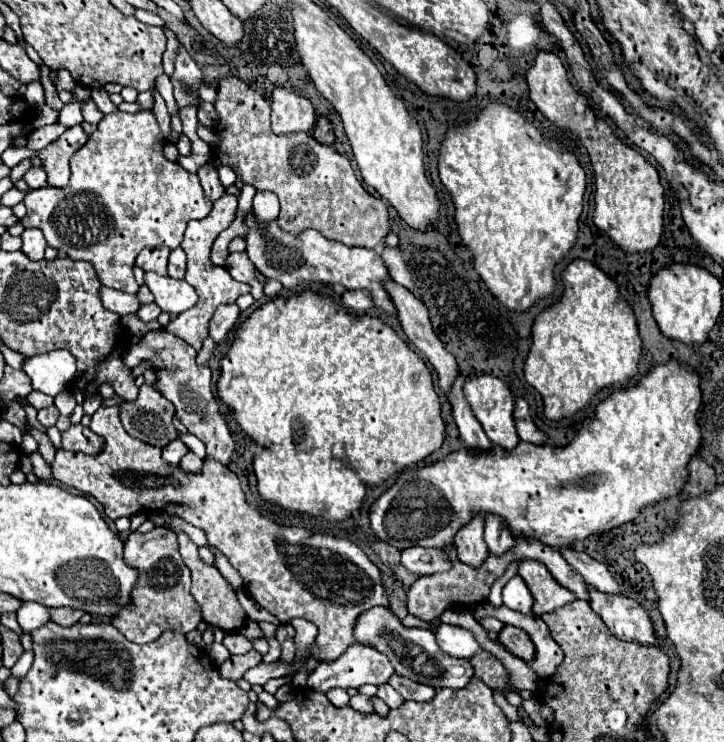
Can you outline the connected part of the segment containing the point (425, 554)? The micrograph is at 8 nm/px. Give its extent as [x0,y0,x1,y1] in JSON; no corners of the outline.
[401,547,451,575]

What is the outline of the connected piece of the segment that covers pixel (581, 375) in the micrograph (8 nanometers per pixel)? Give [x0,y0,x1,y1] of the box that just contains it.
[525,261,641,421]

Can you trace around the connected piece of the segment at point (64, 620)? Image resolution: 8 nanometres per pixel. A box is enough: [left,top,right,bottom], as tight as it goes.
[49,607,83,627]

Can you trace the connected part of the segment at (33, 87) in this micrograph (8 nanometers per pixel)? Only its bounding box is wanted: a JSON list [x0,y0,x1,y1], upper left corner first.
[23,81,45,109]

